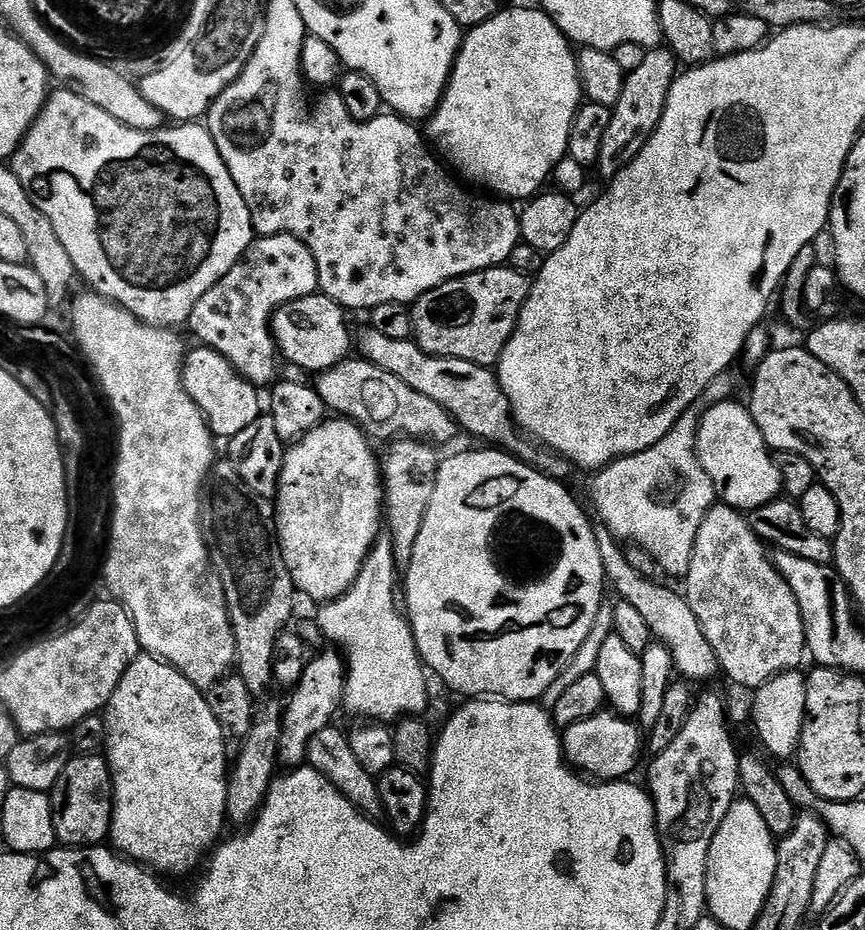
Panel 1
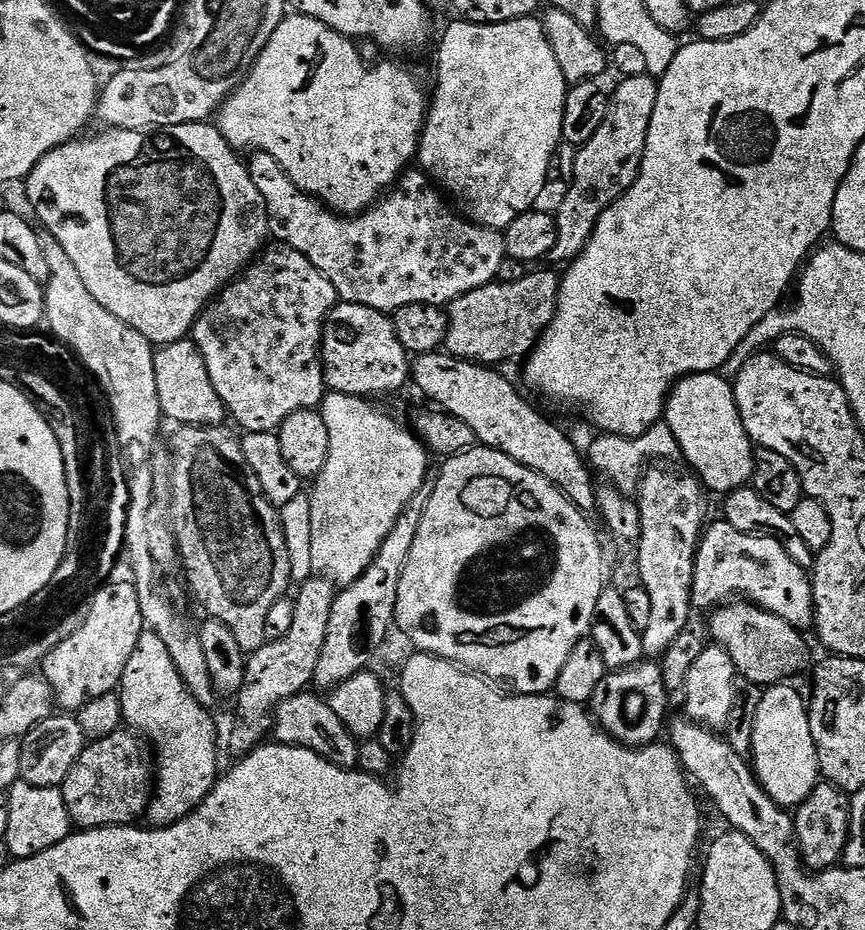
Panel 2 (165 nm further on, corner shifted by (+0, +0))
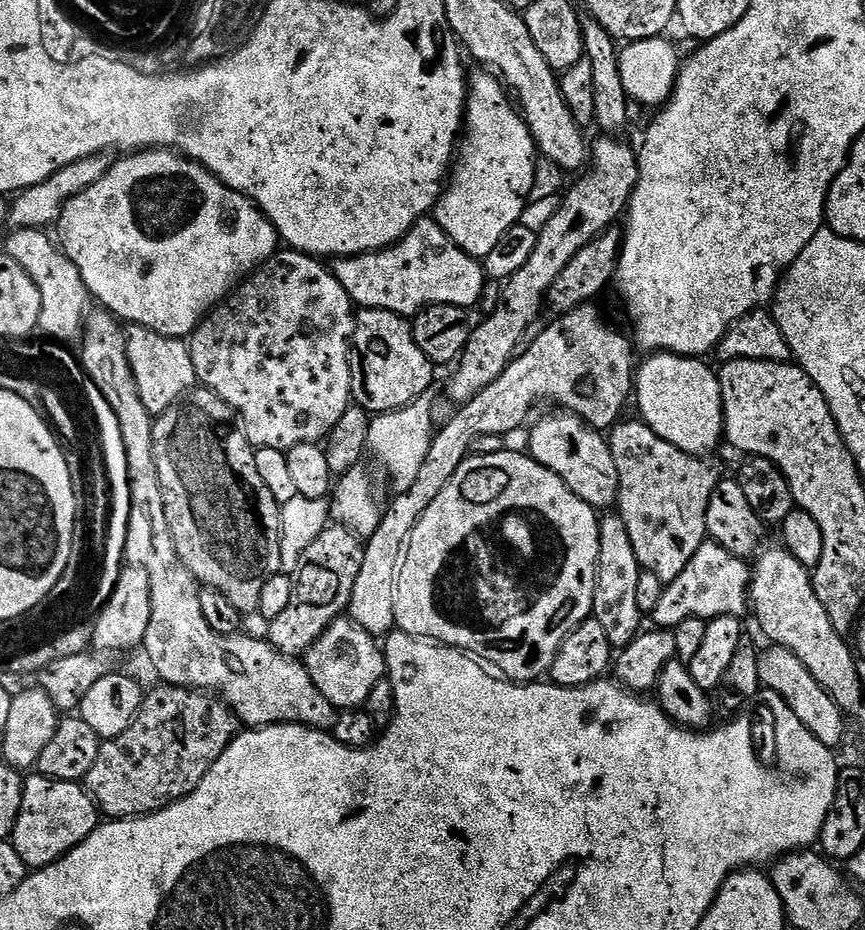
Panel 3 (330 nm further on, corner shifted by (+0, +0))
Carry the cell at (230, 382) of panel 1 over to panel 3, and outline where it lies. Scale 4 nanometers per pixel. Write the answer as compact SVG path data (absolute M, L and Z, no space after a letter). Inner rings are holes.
M133 324L127 329L124 341L139 397L153 418L161 416L167 408L174 406L174 402L197 387L192 350L181 337L158 334L146 326Z

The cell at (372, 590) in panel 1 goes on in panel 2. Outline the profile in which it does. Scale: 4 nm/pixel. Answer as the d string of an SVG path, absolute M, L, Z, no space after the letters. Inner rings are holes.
M329 391L325 395L323 404L318 409L320 416L326 422L326 430L330 434L330 454L328 455L326 466L322 466L322 470L315 476L314 483L311 485L311 487L313 486L312 492L310 491L308 496L311 523L311 557L315 571L323 579L330 580L337 586L350 585L367 571L368 567L374 562L380 547L386 542L390 532L394 530L400 515L410 507L413 498L420 492L425 491L426 488L424 479L428 476L428 459L430 459L428 449L420 443L420 438L416 435L415 431L408 429L407 432L394 417L387 416L384 412L379 412L372 404L375 403L369 402L363 396L351 396L350 394Z

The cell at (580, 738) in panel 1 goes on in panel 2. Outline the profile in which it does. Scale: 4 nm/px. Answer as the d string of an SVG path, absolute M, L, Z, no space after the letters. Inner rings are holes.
M641 662L630 668L609 671L604 680L598 682L596 696L598 699L595 701L594 716L599 727L624 747L643 748L661 739L670 709L664 685L664 670L659 663Z

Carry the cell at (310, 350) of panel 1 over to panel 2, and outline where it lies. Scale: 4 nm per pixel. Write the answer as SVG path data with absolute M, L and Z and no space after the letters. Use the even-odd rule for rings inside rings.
M337 303L329 314L324 326L324 339L322 341L322 363L324 365L324 383L331 391L341 392L342 394L350 394L351 396L363 396L365 398L376 398L372 396L384 396L387 392L396 392L404 383L410 380L410 353L402 346L402 342L398 342L398 334L394 334L394 326L392 325L391 315L379 312L373 308L367 308L361 304Z

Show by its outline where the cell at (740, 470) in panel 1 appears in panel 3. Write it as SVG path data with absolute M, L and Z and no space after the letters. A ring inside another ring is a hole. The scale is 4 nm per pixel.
M657 352L649 355L644 365L639 365L634 376L634 404L640 407L639 415L658 438L678 446L678 450L688 452L692 456L712 454L719 446L724 434L724 403L720 389L720 377L715 371L704 365L705 361L691 356L676 356L672 352Z

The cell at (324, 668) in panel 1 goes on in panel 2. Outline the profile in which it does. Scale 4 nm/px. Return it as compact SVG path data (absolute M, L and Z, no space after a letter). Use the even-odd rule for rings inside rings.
M423 491L413 498L410 507L400 515L394 530L380 547L371 566L337 595L330 612L326 646L322 646L322 658L318 660L314 681L317 689L336 689L354 674L365 671L371 665L368 663L379 654L380 647L387 642L388 631L394 628L396 619L396 599L402 570L410 558L410 546L414 546L414 538L418 534L420 517L428 504L428 497L429 493Z

